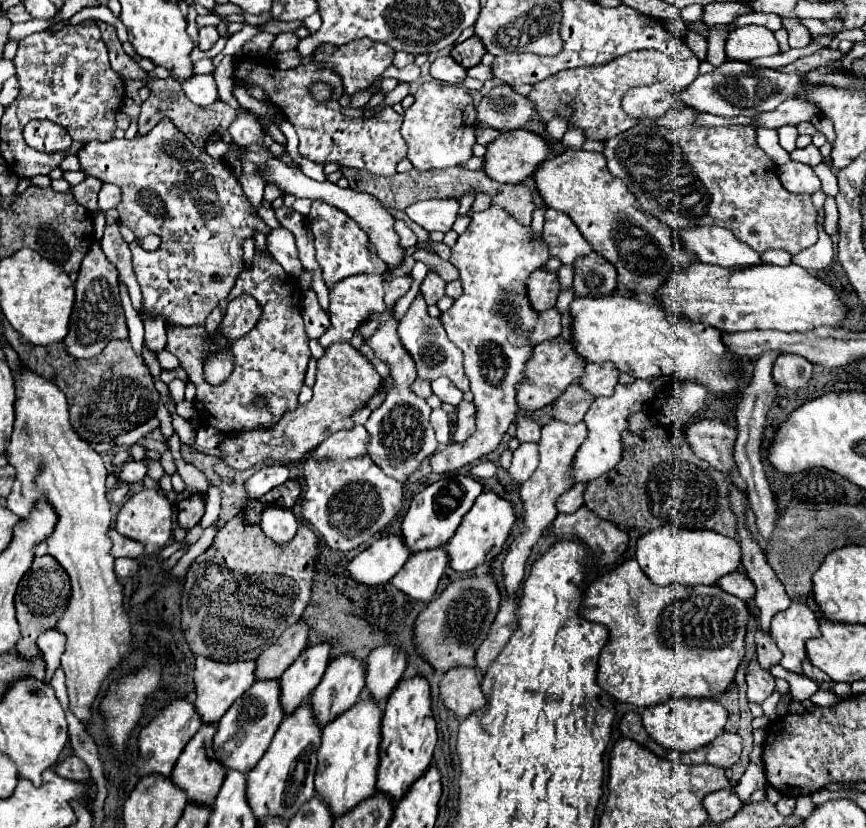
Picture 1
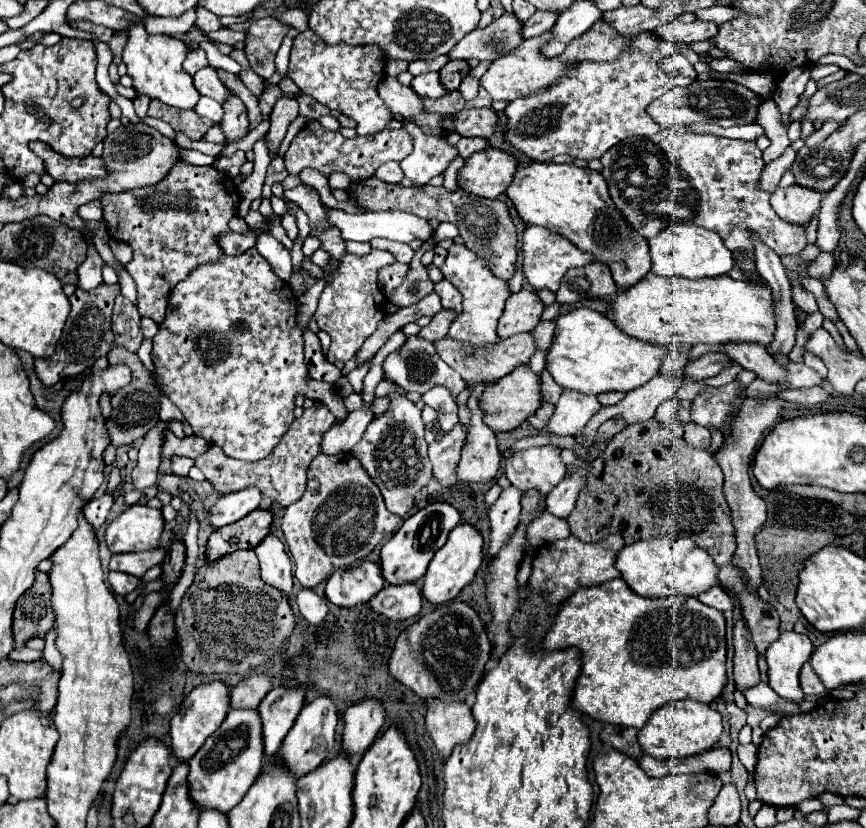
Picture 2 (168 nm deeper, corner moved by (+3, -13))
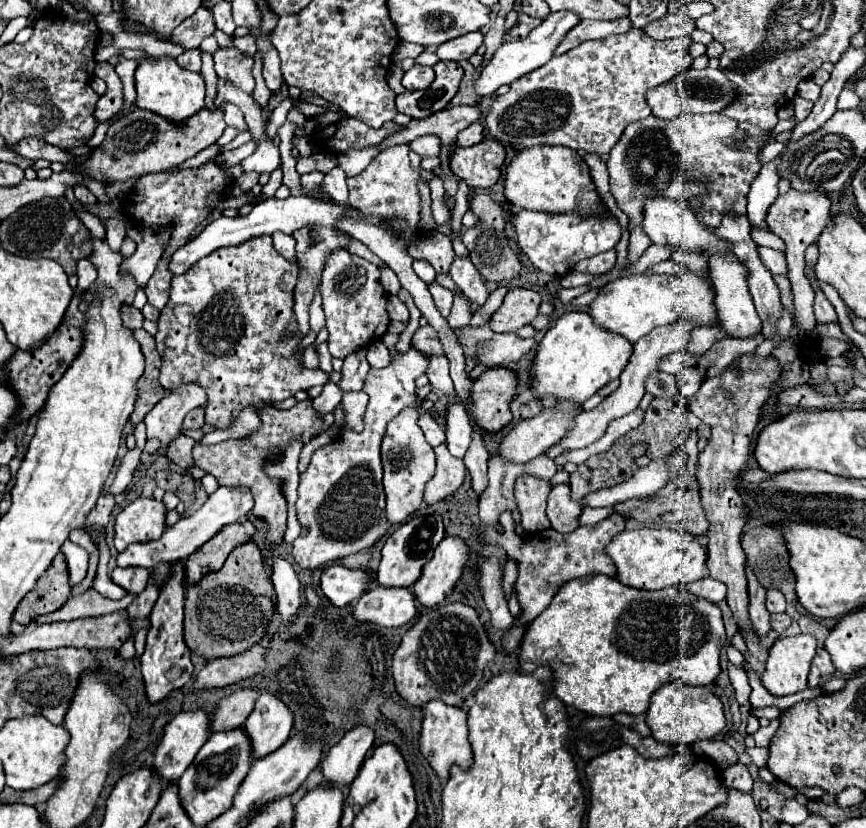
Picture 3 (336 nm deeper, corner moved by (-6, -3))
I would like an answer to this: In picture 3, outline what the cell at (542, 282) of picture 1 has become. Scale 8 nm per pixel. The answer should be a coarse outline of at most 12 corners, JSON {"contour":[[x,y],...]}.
{"contour":[[514,288],[492,314],[494,332],[516,332],[538,316],[540,294]]}

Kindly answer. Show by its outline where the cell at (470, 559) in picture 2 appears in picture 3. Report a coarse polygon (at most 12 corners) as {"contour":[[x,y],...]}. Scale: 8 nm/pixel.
{"contour":[[446,536],[414,582],[414,598],[432,608],[462,576],[468,548]]}

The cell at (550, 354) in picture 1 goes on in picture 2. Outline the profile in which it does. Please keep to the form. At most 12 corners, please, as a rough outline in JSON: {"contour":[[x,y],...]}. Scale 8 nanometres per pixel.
{"contour":[[517,366],[481,396],[485,424],[515,430],[543,402],[541,376]]}

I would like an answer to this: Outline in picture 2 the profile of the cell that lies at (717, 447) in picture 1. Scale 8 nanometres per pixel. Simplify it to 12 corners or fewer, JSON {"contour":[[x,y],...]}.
{"contour":[[693,422],[683,425],[684,439],[701,450],[711,450],[710,431]]}

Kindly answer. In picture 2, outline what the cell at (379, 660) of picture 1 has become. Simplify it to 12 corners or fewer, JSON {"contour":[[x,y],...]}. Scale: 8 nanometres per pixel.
{"contour":[[379,698],[349,706],[343,750],[361,756],[385,722]]}

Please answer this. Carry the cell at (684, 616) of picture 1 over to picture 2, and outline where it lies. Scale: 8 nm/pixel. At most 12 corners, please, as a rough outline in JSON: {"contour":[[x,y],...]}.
{"contour":[[579,588],[543,648],[577,646],[573,706],[643,728],[727,684],[723,612]]}

